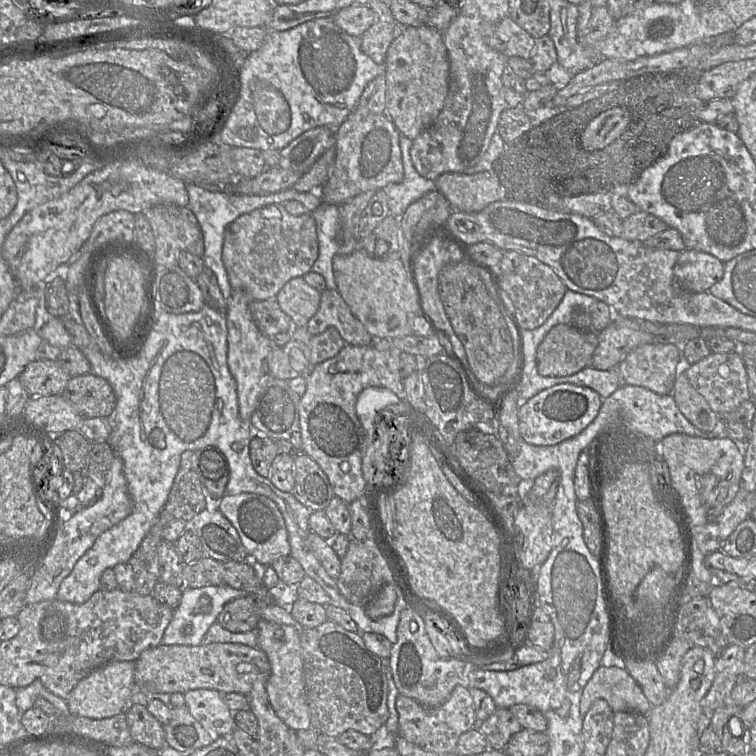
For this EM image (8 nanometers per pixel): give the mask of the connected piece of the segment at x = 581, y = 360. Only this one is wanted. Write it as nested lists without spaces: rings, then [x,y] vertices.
[[[572,324],[553,326],[537,347],[537,370],[541,376],[570,376],[590,366],[598,345],[598,332],[583,331]]]

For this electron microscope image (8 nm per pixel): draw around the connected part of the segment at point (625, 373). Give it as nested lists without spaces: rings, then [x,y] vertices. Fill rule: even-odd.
[[[658,342],[645,344],[633,349],[616,367],[621,385],[647,388],[658,395],[672,395],[677,377],[677,366],[682,356],[681,344]]]

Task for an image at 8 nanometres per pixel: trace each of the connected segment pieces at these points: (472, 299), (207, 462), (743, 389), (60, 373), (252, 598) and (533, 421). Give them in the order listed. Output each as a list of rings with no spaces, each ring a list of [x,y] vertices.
[[[464,260],[456,264],[444,266],[438,275],[439,294],[451,325],[461,340],[466,351],[470,369],[479,383],[487,386],[504,384],[510,386],[518,374],[519,353],[517,339],[515,345],[507,324],[494,300],[489,296],[485,285],[479,277],[477,269]]]
[[[207,446],[196,452],[198,474],[213,498],[223,498],[229,481],[229,466],[226,456],[215,446]]]
[[[738,348],[729,353],[710,353],[702,360],[690,364],[685,370],[685,374],[693,388],[718,414],[728,414],[742,402],[750,399],[747,372]]]
[[[35,360],[18,376],[31,397],[62,394],[70,378],[54,360]]]
[[[264,587],[260,591],[226,603],[217,617],[217,622],[233,633],[253,631],[262,619],[263,611],[274,603],[269,589]]]
[[[561,383],[544,389],[526,401],[518,409],[518,429],[522,439],[537,446],[550,446],[572,438],[583,431],[598,415],[601,396],[586,386]]]

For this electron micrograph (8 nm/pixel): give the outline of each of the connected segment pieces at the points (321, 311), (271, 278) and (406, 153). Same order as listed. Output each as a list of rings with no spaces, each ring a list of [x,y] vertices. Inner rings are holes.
[[[326,289],[321,293],[320,306],[309,320],[306,329],[312,336],[333,327],[338,330],[346,344],[355,346],[373,345],[375,339],[351,312],[337,290]]]
[[[270,204],[240,215],[224,232],[222,261],[233,290],[242,290],[251,300],[275,299],[281,288],[295,277],[303,277],[311,271],[318,257],[316,223],[311,212],[300,216],[290,214],[282,204]]]
[[[400,133],[399,145],[402,153],[403,180],[383,188],[388,199],[389,213],[397,218],[405,213],[411,203],[437,189],[435,181],[424,178],[416,171],[410,155],[412,140]]]

